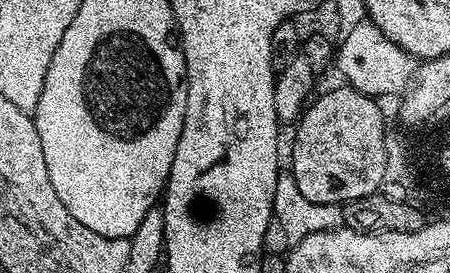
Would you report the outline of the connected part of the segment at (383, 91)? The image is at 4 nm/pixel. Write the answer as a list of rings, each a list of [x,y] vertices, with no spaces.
[[[366,18],[355,26],[345,40],[340,41],[335,52],[335,68],[336,71],[341,71],[340,79],[353,80],[358,87],[369,91],[374,98],[393,95],[396,97],[409,87],[415,71],[415,60],[398,44],[385,37],[372,20]]]

